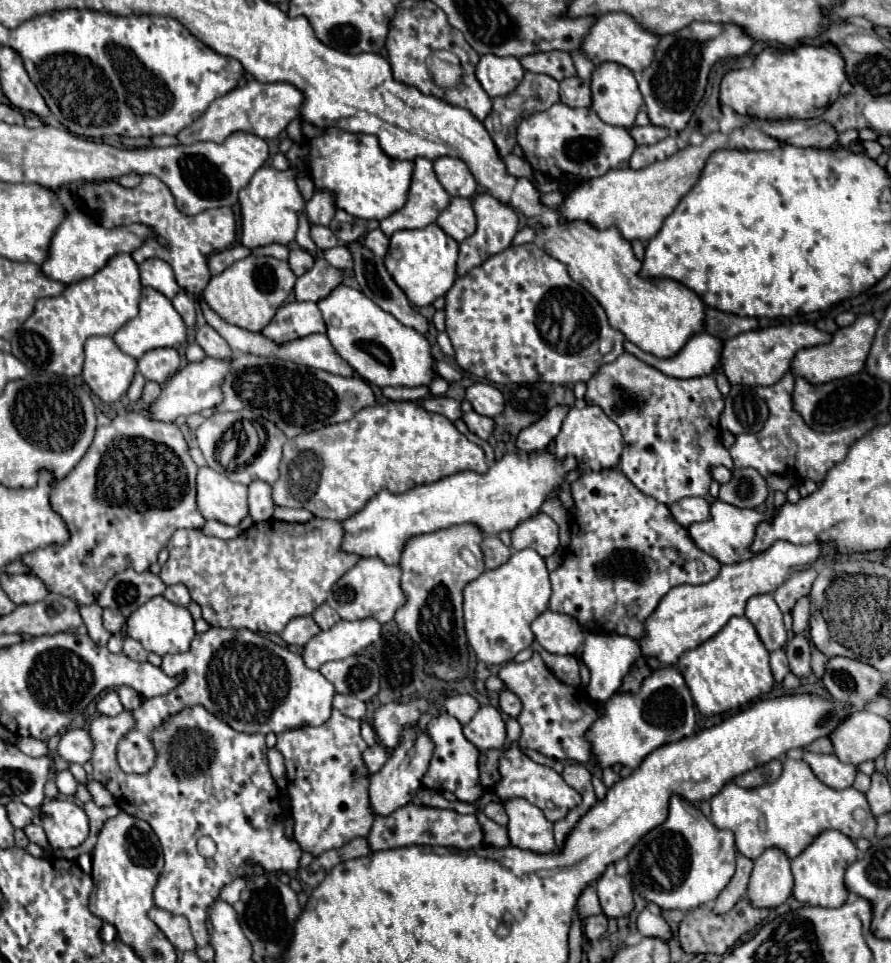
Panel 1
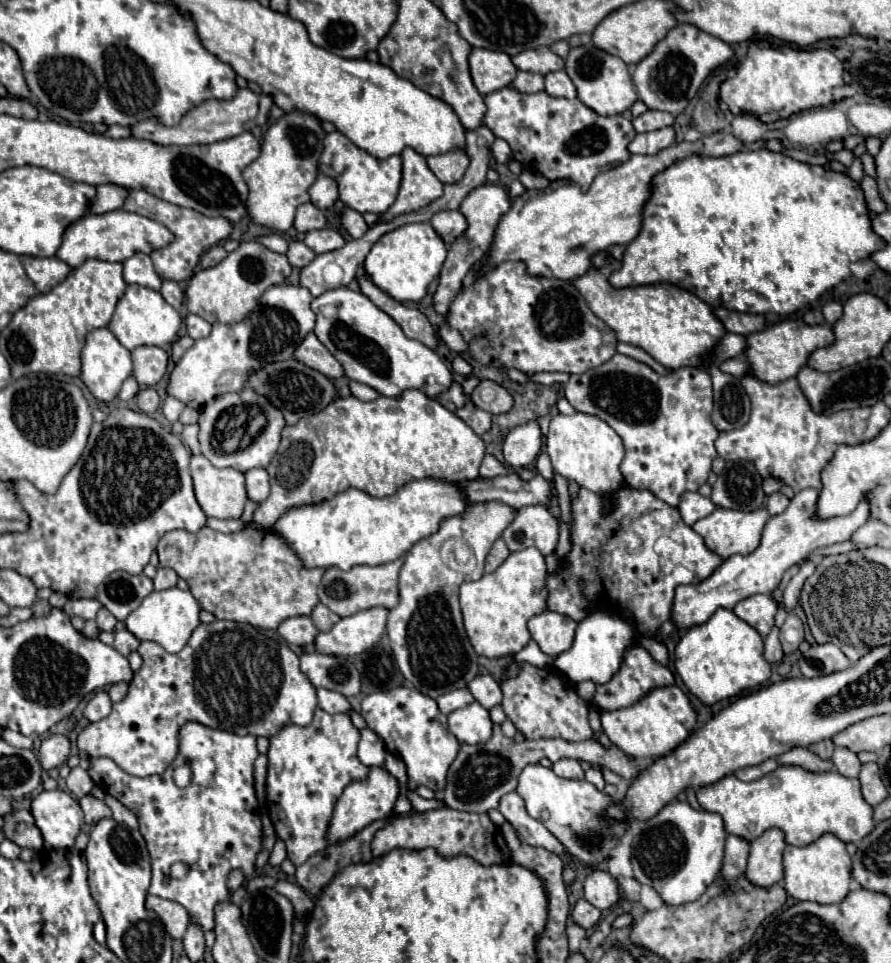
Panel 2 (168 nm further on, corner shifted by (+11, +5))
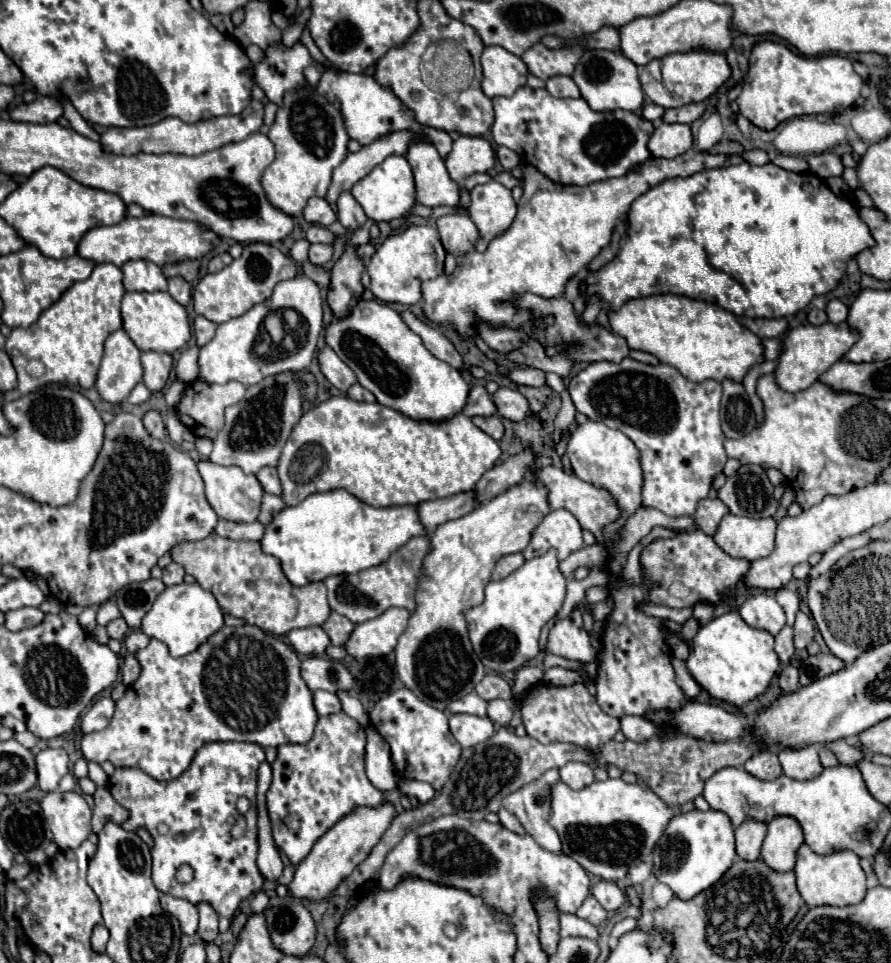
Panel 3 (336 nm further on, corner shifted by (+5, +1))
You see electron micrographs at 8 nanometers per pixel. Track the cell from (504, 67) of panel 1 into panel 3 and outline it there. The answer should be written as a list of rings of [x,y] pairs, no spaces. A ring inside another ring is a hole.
[[[488,46],[482,52],[482,90],[488,98],[512,96],[526,84],[528,68],[518,58],[500,46]]]

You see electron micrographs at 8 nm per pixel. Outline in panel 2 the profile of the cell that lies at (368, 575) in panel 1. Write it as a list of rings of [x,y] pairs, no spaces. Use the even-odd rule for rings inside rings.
[[[402,558],[380,564],[380,566],[354,566],[352,570],[344,572],[340,568],[328,568],[322,576],[322,584],[318,588],[320,602],[326,604],[338,616],[352,616],[354,612],[384,606],[394,608],[398,604],[398,572],[402,566]]]

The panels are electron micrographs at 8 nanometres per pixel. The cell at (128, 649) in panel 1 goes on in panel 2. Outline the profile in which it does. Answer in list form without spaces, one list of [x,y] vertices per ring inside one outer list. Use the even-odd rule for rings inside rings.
[[[118,626],[114,634],[116,634],[114,648],[116,648],[120,654],[124,654],[124,656],[128,656],[130,652],[134,652],[134,650],[140,646],[140,640],[138,640],[132,632],[128,632],[124,626]]]

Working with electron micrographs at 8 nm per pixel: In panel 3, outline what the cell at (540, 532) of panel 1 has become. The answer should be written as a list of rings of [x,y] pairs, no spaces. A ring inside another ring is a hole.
[[[552,510],[534,528],[530,544],[524,550],[524,558],[530,560],[556,548],[558,560],[564,560],[570,552],[580,550],[582,546],[582,528],[578,520],[568,510]]]

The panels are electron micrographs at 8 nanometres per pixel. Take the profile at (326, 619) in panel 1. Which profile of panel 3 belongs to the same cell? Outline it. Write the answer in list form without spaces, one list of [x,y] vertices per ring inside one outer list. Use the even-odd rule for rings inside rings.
[[[330,612],[328,620],[322,624],[322,628],[324,628],[324,632],[330,636],[332,644],[342,646],[342,644],[348,640],[354,624],[352,624],[346,616],[340,616],[340,614],[336,614],[336,612]]]

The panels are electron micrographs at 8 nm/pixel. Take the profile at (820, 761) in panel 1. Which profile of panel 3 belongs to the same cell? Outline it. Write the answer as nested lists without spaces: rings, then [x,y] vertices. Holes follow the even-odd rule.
[[[808,746],[802,750],[780,750],[778,758],[784,774],[796,780],[816,778],[824,772],[824,766],[820,764],[818,752],[814,746]]]

